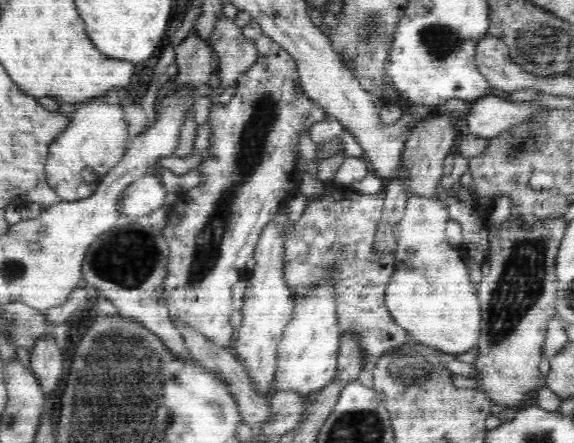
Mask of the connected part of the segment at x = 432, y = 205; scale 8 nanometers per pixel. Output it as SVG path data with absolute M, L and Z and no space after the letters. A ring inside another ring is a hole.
M410 194L407 206L404 212L404 215L398 223L397 227L394 227L394 239L396 240L396 249L395 249L395 269L392 277L390 277L390 281L388 281L388 285L386 285L386 293L385 293L385 305L388 308L388 311L391 313L391 317L394 319L394 322L401 327L402 330L405 330L416 342L428 346L432 346L439 351L450 354L462 354L466 353L466 351L470 351L472 347L478 347L480 333L482 333L482 325L481 325L481 307L480 301L478 298L477 289L474 288L472 284L472 280L469 277L469 267L464 263L464 259L462 259L462 254L460 254L459 248L454 248L449 245L447 241L447 237L445 234L446 223L448 223L449 216L449 206L444 204L440 199L435 197L422 197L416 194Z

